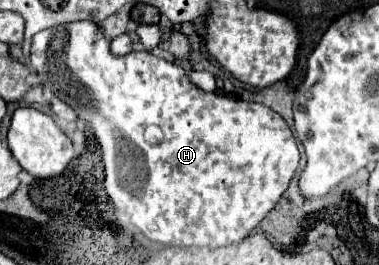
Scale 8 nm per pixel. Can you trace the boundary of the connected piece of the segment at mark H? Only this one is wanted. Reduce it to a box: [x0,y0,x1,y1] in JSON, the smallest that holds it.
[29,20,299,248]

